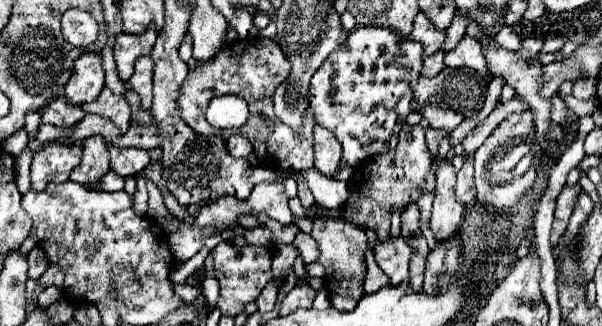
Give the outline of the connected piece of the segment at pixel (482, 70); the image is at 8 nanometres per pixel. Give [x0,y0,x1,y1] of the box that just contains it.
[445,37,491,81]

